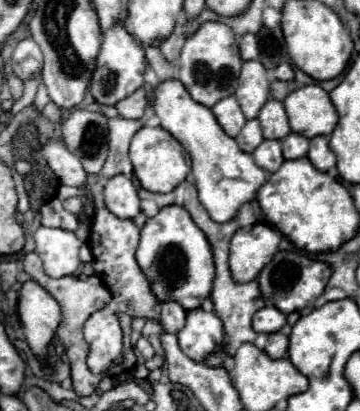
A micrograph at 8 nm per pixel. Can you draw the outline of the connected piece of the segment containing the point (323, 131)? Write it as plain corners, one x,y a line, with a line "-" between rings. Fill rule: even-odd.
317,84
297,88
283,104
291,130
305,138
329,136
339,120
329,94

